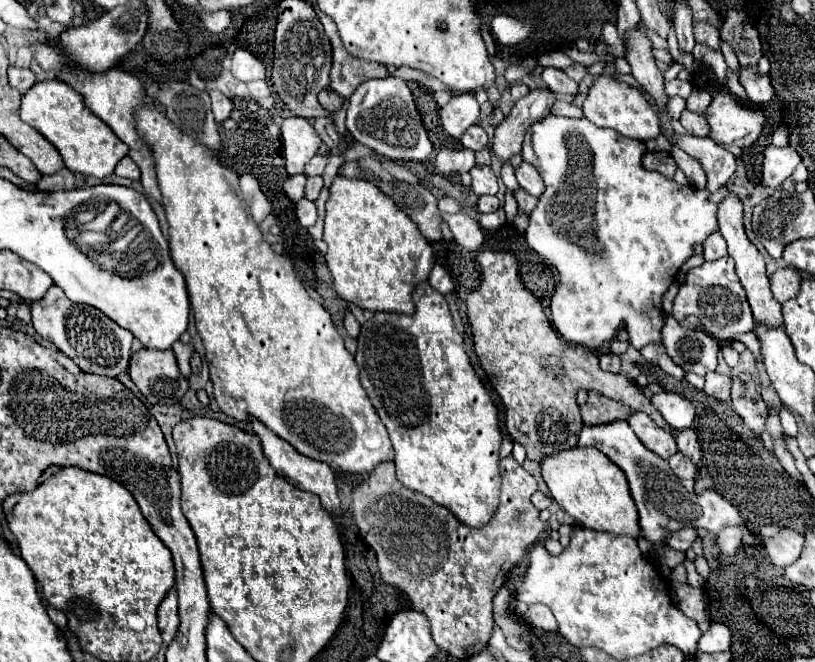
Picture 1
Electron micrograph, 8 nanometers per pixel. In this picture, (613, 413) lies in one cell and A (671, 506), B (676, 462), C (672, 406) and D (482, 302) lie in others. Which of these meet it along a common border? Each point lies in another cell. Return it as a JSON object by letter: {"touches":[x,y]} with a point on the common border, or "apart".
{"A":{"touches":[604,423]},"B":"apart","C":"apart","D":{"touches":[611,398]}}

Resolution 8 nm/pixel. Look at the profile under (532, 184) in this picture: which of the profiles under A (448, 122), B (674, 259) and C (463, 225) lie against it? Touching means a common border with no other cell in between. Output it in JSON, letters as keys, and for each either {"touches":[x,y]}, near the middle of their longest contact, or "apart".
{"A":"apart","B":{"touches":[538,172]},"C":"apart"}

